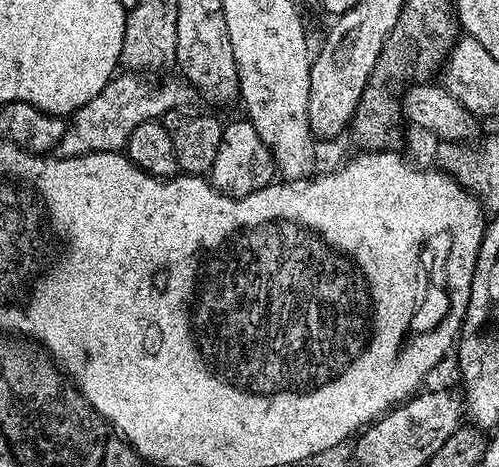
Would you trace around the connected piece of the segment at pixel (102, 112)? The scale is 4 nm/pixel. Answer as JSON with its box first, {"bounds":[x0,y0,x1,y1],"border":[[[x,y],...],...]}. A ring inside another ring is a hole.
{"bounds":[55,71,195,157],"border":[[[125,71],[114,76],[113,80],[107,83],[107,87],[103,87],[103,91],[95,95],[95,99],[91,99],[91,103],[79,107],[76,113],[72,114],[71,120],[66,124],[63,139],[55,146],[56,152],[62,157],[82,157],[88,153],[116,153],[126,148],[129,133],[136,125],[144,121],[164,118],[166,113],[178,107],[192,106],[189,104],[192,103],[193,97],[195,98],[195,90],[188,81],[184,79],[177,80],[178,82],[165,81],[162,85],[152,85],[149,81],[152,80],[132,71]]]}

